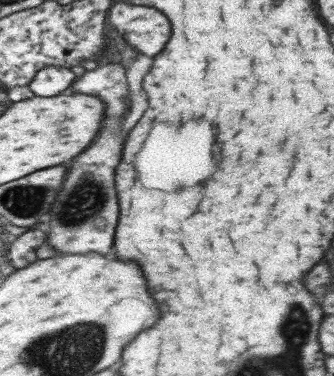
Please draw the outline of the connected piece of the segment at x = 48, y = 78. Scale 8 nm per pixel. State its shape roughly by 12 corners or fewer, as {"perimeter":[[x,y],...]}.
{"perimeter":[[47,65],[33,75],[29,89],[53,97],[71,85],[67,67]]}

